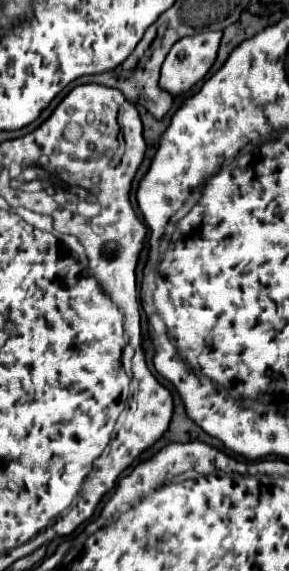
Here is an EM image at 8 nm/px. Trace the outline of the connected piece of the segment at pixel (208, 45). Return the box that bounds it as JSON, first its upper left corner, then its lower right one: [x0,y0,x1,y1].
[159,31,221,97]

